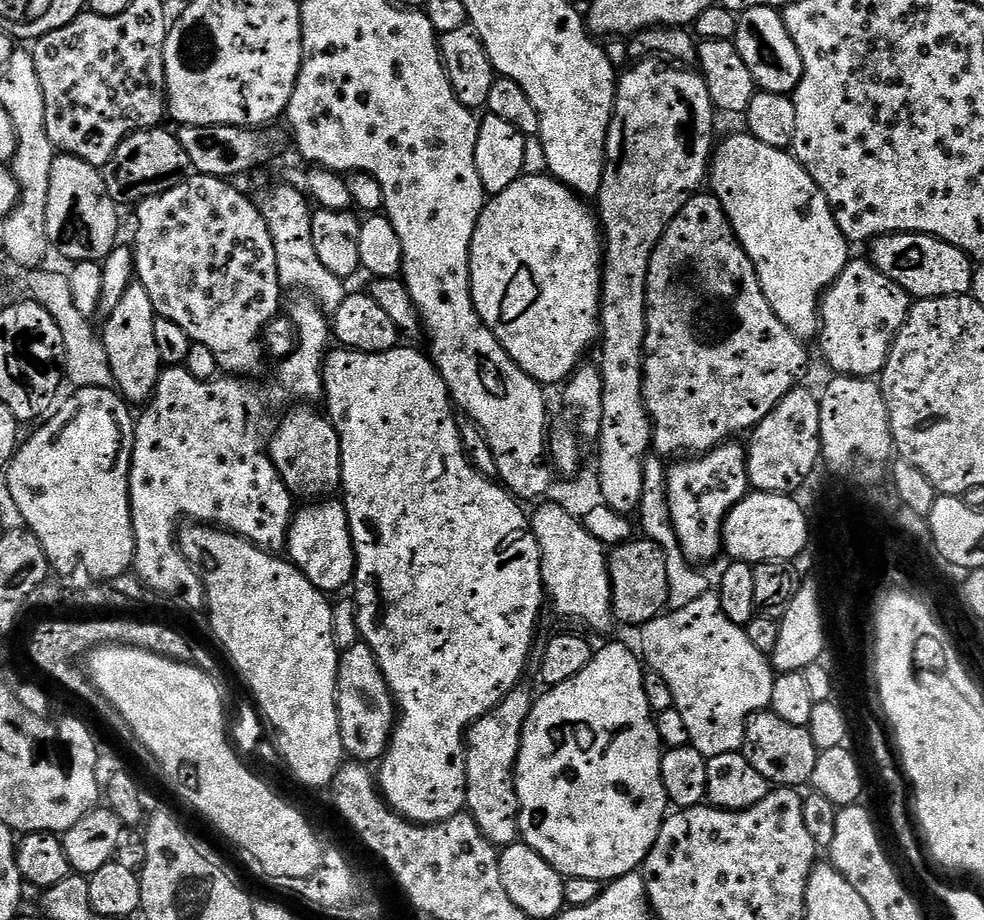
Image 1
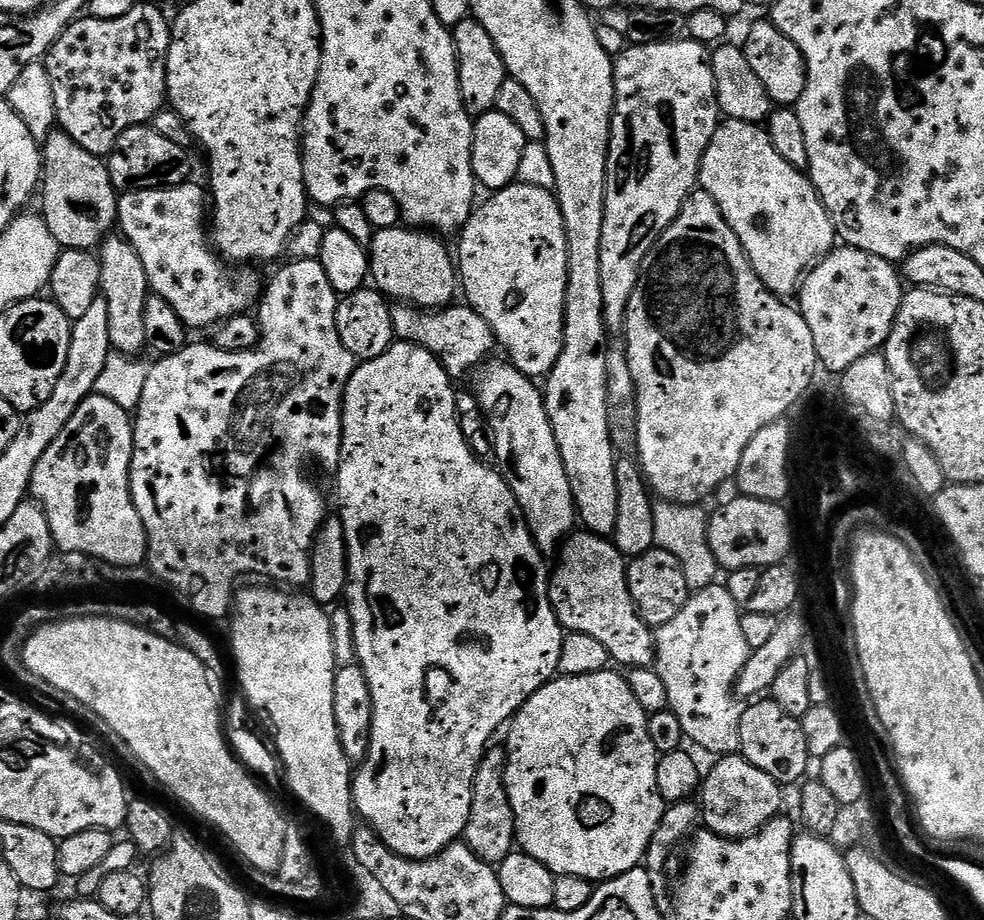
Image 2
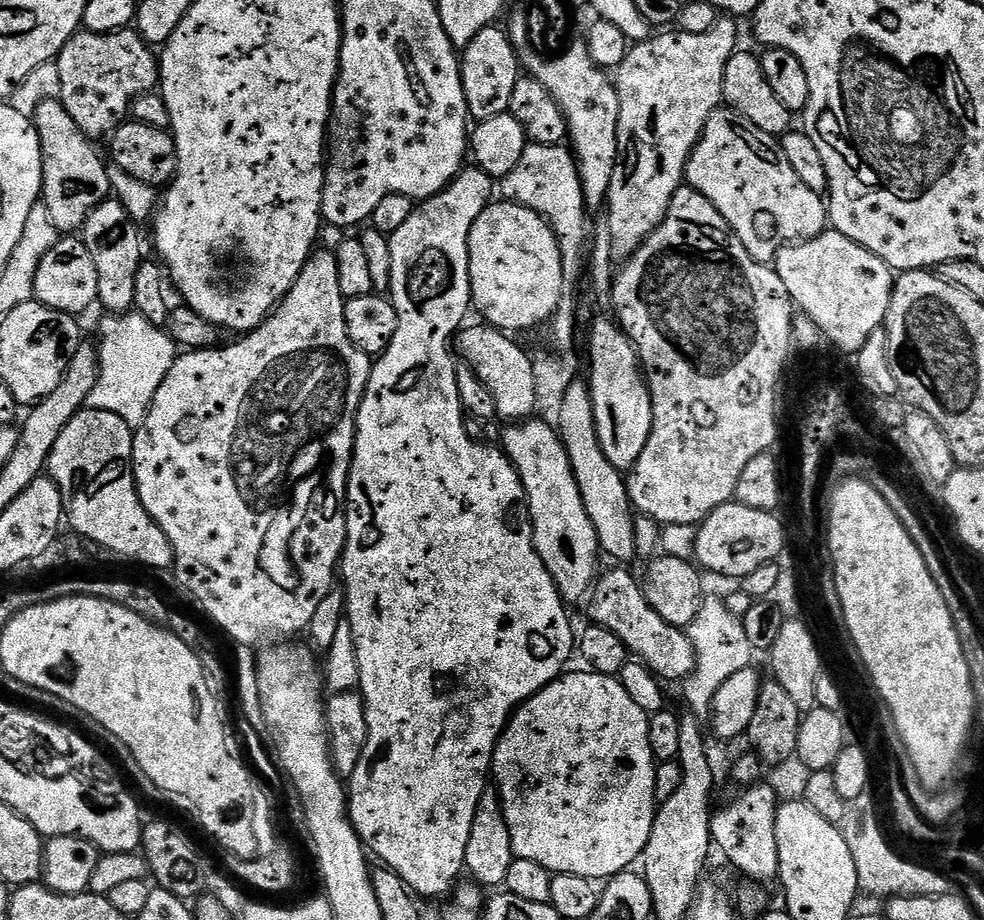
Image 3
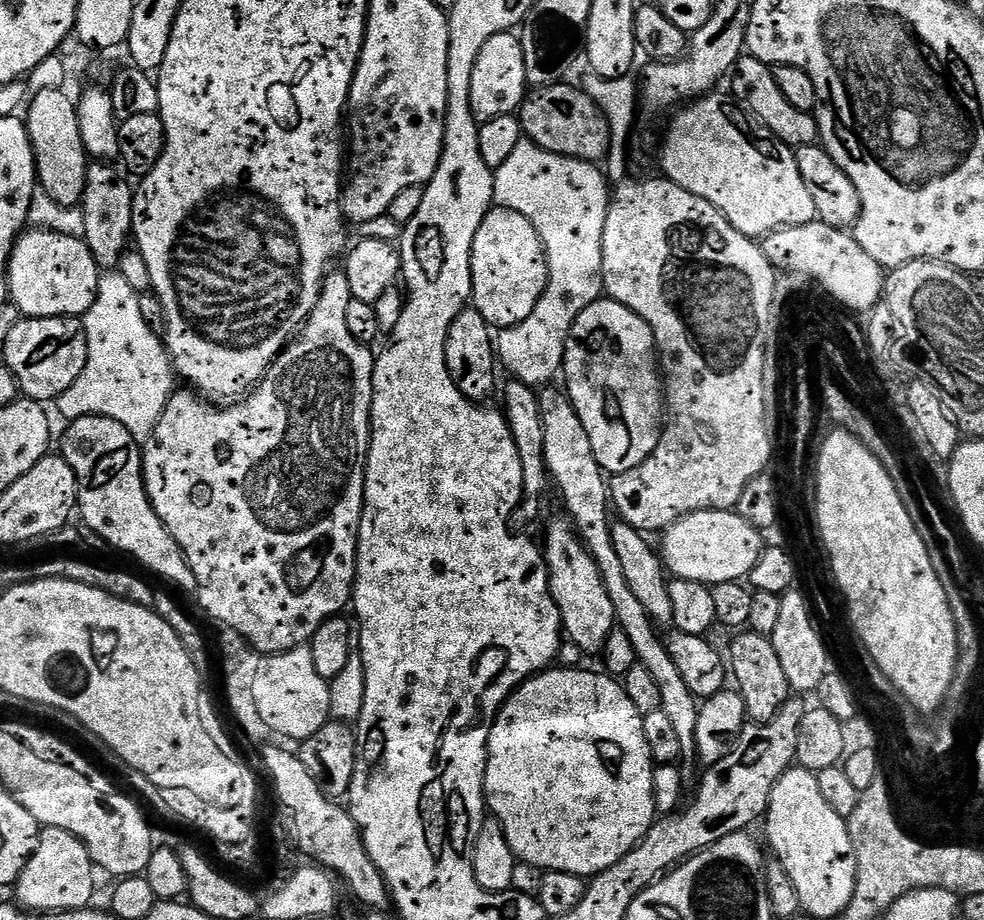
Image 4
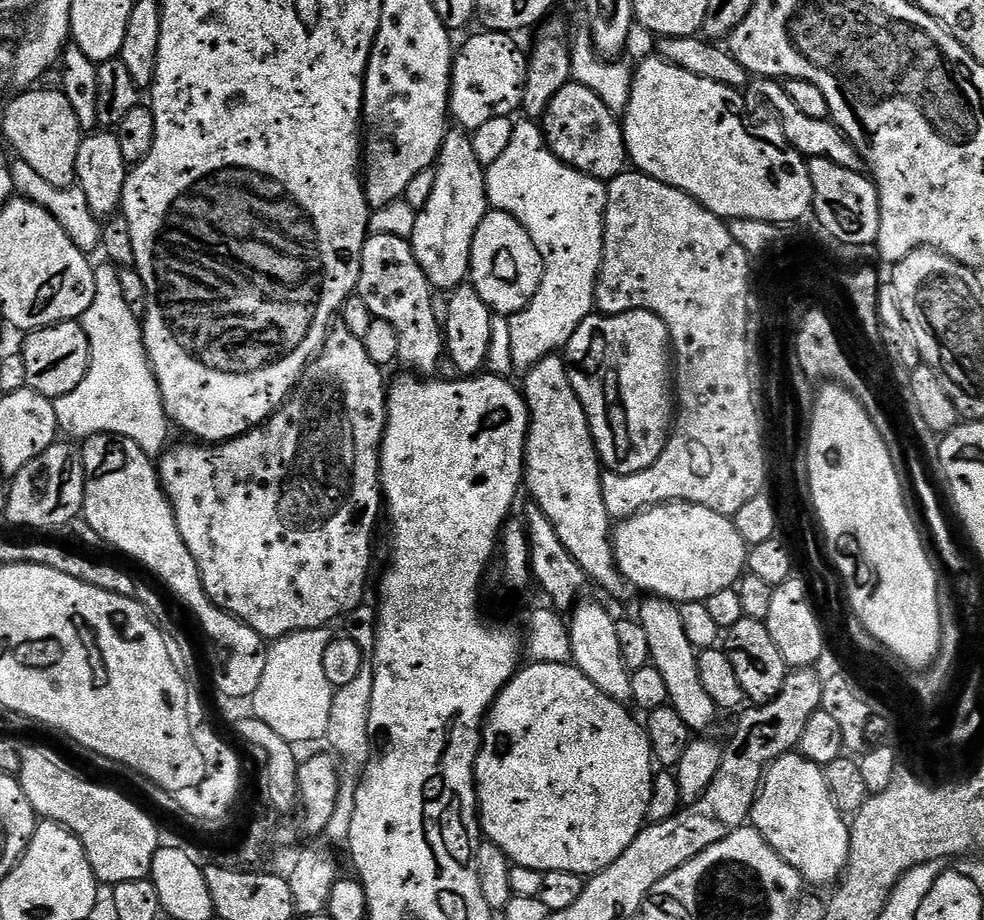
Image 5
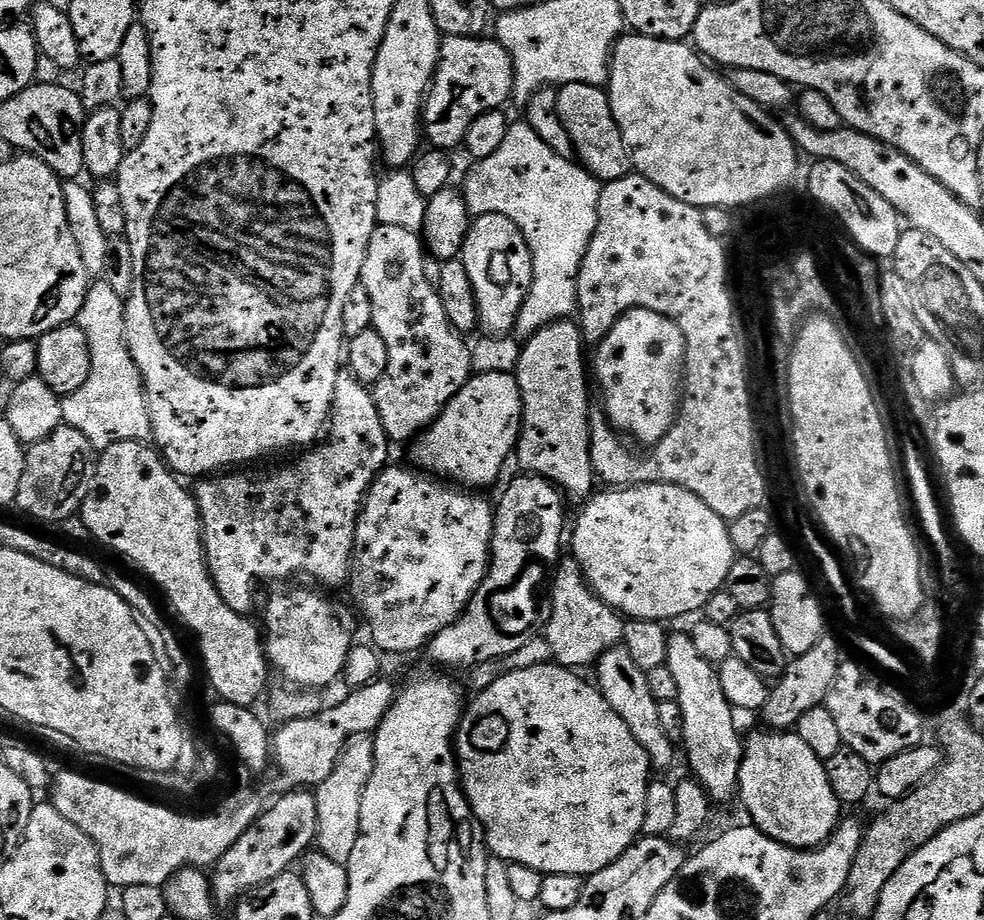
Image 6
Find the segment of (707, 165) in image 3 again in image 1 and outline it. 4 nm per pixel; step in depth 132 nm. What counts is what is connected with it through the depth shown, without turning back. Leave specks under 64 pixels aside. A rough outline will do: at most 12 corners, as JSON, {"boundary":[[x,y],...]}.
{"boundary":[[744,130],[710,184],[770,310],[815,341],[850,263],[826,194]]}

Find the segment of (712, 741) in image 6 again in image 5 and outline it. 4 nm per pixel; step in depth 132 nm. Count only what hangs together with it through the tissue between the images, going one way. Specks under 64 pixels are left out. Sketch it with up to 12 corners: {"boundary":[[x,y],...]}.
{"boundary":[[643,597],[651,667],[668,704],[692,734],[718,717],[702,687],[698,649],[682,627],[680,605]]}

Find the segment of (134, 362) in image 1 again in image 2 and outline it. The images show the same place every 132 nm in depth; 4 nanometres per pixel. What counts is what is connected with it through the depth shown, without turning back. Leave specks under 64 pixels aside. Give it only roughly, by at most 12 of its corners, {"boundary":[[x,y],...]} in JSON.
{"boundary":[[116,234],[100,245],[100,291],[112,347],[148,348],[146,266]]}

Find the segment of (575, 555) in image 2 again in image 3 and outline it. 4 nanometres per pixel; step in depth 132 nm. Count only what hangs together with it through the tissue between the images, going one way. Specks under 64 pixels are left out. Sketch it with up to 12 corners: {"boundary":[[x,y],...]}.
{"boundary":[[627,567],[601,571],[586,607],[661,682],[696,668],[687,631],[646,602]]}

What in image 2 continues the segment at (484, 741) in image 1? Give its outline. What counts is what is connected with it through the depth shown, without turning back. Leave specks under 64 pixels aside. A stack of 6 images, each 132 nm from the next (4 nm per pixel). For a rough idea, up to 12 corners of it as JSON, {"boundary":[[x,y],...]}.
{"boundary":[[508,754],[478,766],[462,837],[499,866],[518,844],[504,781]]}

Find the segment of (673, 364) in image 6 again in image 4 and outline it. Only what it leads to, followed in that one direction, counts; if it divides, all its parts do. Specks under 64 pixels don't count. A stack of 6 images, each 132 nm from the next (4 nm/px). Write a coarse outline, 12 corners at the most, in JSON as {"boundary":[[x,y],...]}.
{"boundary":[[595,300],[570,326],[563,387],[601,466],[662,431],[656,339]]}

